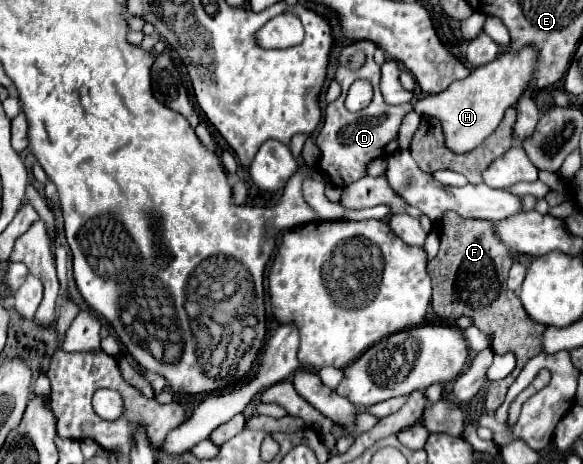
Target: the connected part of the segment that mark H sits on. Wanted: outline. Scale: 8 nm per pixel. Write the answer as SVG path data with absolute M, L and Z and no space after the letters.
M522 47L520 51L504 51L492 63L472 69L468 79L454 81L440 95L424 95L416 101L414 111L420 115L434 115L442 121L446 145L456 153L466 153L478 147L488 135L494 133L508 107L514 107L524 91L532 85L538 63L536 47Z

